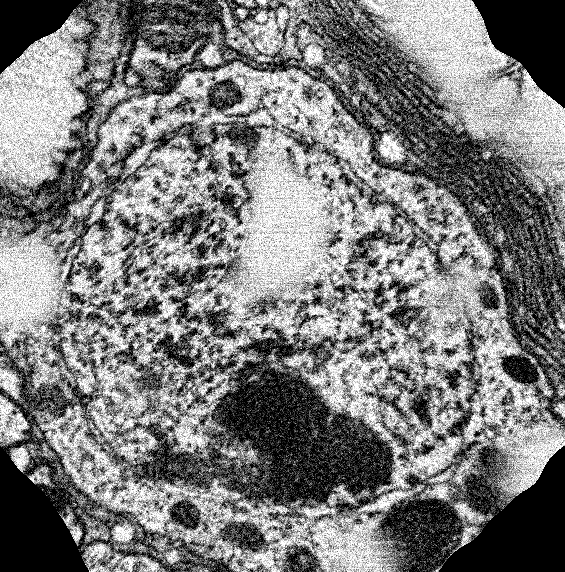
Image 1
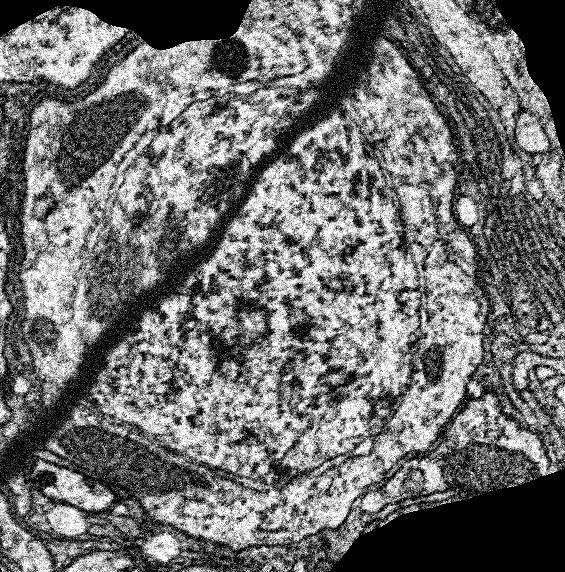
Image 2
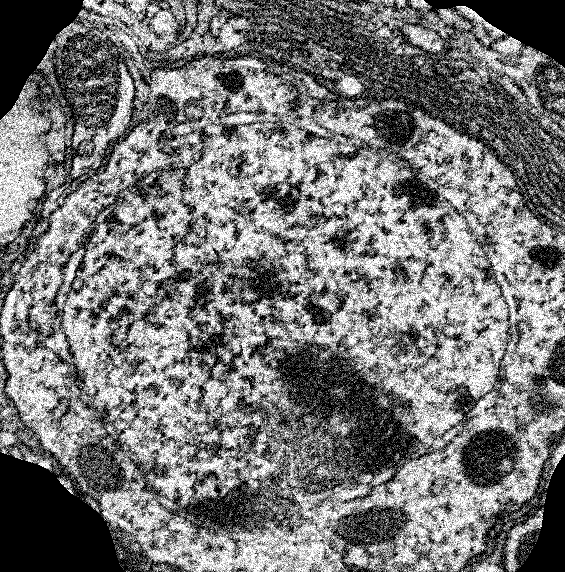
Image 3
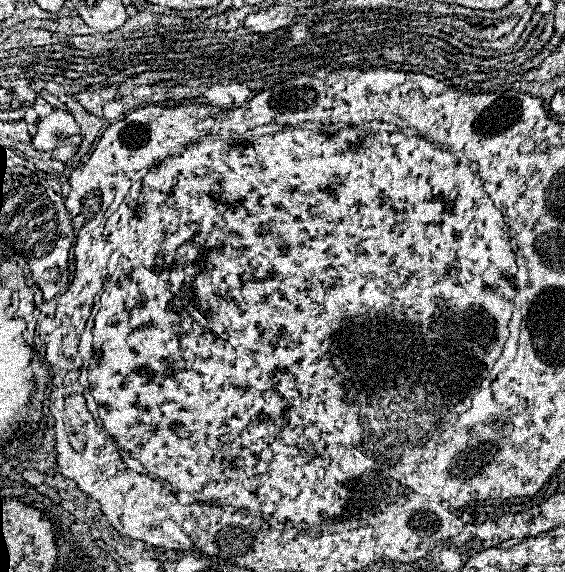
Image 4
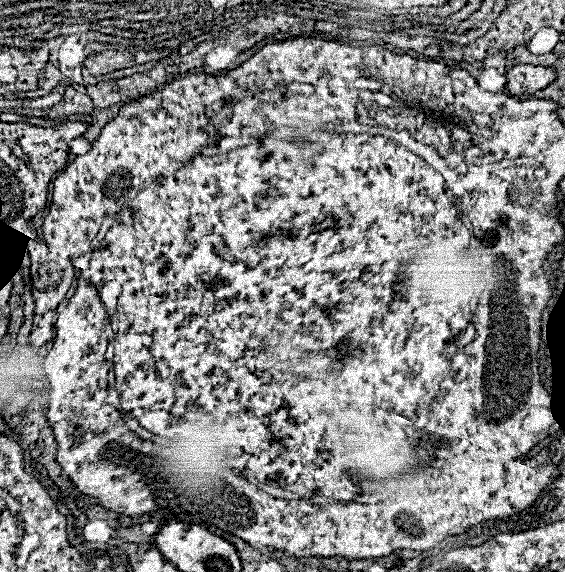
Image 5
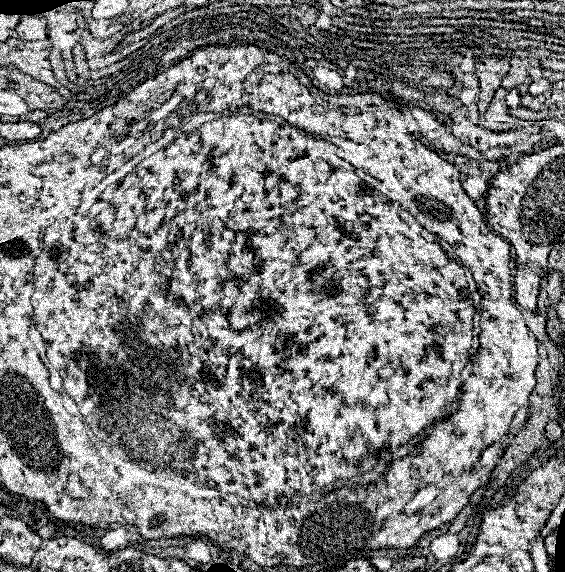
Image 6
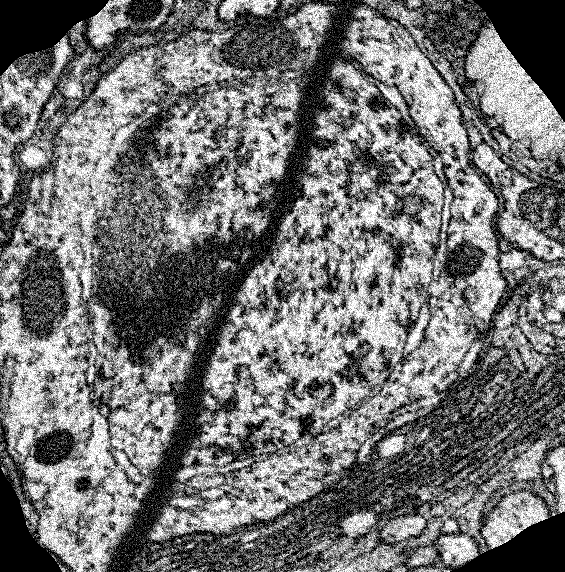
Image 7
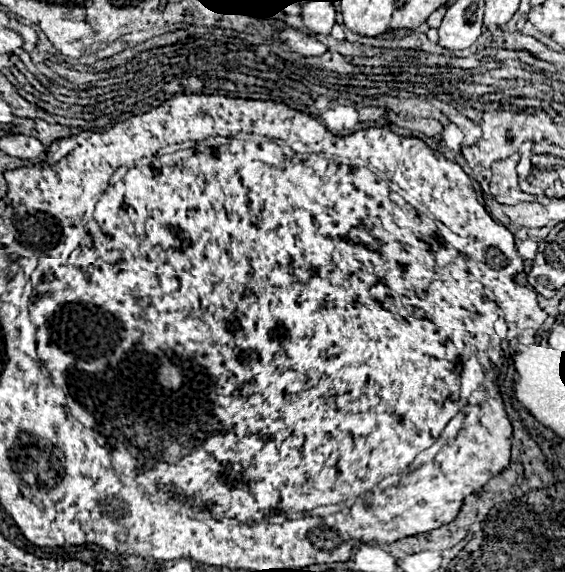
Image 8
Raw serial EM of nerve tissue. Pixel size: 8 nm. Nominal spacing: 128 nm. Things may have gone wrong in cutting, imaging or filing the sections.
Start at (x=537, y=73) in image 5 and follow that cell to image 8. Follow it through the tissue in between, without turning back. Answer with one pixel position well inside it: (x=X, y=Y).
(x=25, y=147)

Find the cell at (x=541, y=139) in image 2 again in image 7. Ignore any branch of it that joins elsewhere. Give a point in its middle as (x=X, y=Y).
(x=407, y=526)

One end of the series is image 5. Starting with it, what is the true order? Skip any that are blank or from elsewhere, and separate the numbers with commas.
5, 2, 6, 7, 3, 4, 1, 8

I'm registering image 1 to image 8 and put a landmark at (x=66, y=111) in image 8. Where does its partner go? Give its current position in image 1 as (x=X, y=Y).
(x=553, y=358)

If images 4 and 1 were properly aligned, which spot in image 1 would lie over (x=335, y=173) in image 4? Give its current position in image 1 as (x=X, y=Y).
(x=391, y=264)

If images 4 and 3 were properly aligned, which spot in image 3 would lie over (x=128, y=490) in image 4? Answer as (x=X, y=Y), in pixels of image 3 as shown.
(x=41, y=374)

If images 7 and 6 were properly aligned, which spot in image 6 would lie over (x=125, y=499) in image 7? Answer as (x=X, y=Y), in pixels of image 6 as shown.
(x=48, y=213)

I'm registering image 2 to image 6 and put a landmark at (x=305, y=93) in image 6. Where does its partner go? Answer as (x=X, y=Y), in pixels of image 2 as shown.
(x=434, y=200)

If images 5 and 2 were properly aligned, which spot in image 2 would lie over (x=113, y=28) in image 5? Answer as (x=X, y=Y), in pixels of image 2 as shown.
(x=557, y=282)

